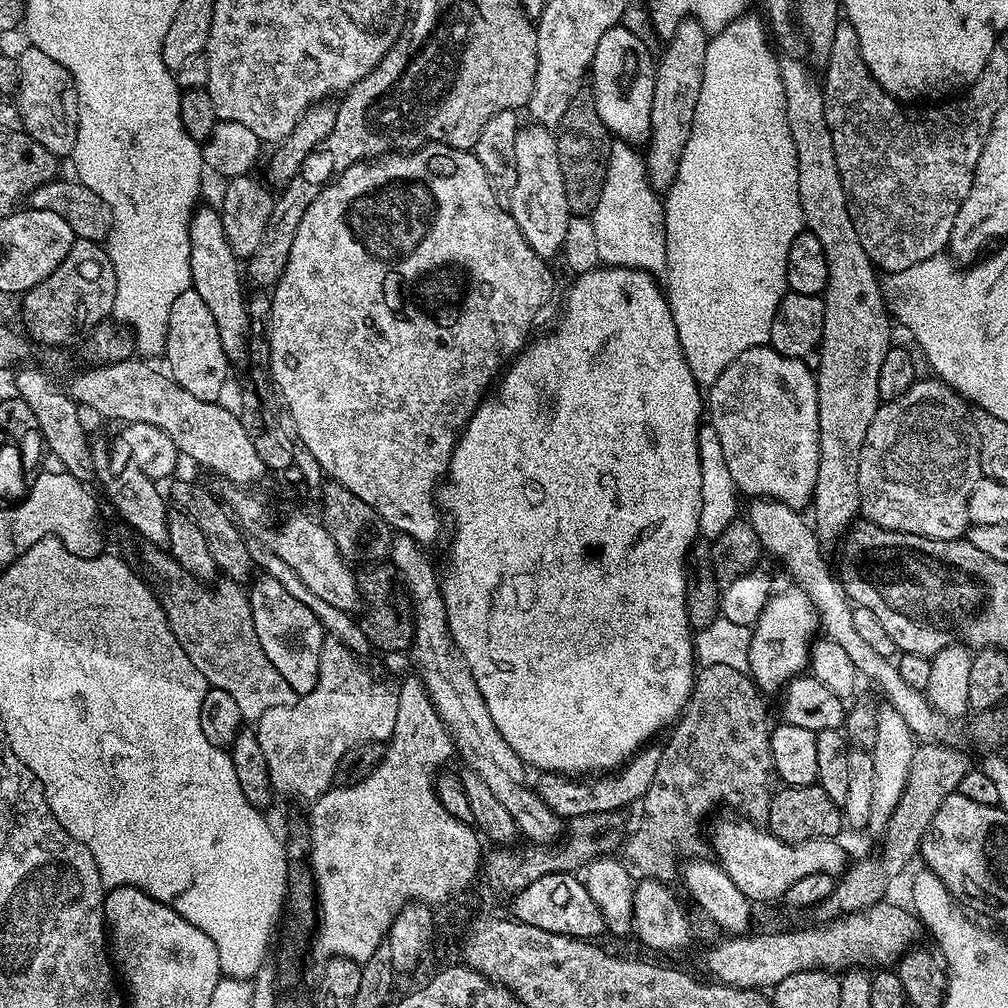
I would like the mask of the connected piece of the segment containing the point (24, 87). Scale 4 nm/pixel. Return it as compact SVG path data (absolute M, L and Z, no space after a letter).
M31 46L25 49L25 52L19 53L18 56L20 66L18 107L23 131L27 132L30 138L34 138L34 142L46 146L46 150L50 150L58 158L67 157L76 141L74 116L70 111L72 75L58 62L54 62L50 54L42 54L42 50Z

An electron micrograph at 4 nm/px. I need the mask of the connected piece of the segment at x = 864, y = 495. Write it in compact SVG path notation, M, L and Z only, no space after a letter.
M939 378L917 379L916 383L893 400L885 400L866 430L862 454L858 458L858 490L863 519L888 532L905 532L931 540L959 540L970 527L970 494L982 479L980 438L973 421L968 420L969 405L963 396Z

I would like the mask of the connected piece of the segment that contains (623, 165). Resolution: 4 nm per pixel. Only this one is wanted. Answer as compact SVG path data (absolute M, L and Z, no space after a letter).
M613 139L610 162L606 170L606 186L602 186L602 198L598 198L598 206L590 214L590 219L594 226L594 238L598 241L598 258L605 265L628 266L633 262L644 262L640 260L662 262L666 258L664 201L648 183L648 171L644 165L644 157L633 145Z

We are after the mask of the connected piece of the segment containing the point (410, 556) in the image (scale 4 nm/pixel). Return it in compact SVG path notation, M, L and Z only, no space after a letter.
M396 534L391 537L391 548L388 551L387 559L394 569L397 577L402 581L402 587L410 601L410 607L414 613L416 625L414 626L414 638L410 649L412 664L415 675L420 677L421 682L426 686L430 694L430 702L434 702L434 710L442 718L442 722L448 728L448 733L452 735L452 747L457 757L464 759L464 766L471 772L478 774L486 786L498 797L498 802L506 806L506 810L514 818L517 833L527 843L535 845L553 845L561 839L565 833L565 821L542 802L539 791L535 787L527 788L524 783L528 780L529 769L526 767L524 759L510 746L502 734L498 734L498 728L494 726L494 720L490 718L490 712L486 710L486 704L478 686L474 682L474 674L468 669L466 658L462 650L452 640L452 635L448 633L448 619L446 618L446 608L444 606L444 595L440 592L440 581L436 568L428 561L425 549L417 543L414 538L403 534Z

